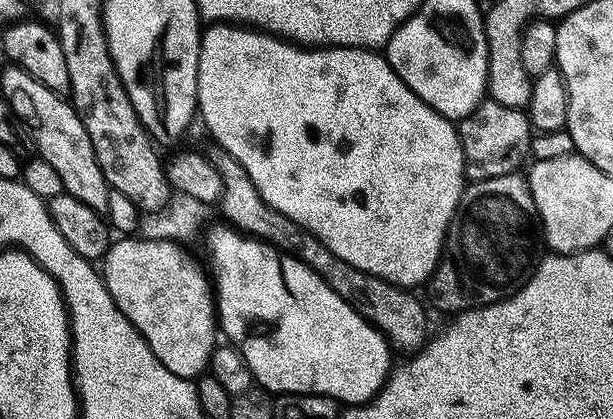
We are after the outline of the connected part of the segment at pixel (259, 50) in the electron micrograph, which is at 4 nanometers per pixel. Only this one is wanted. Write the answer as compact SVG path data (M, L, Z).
M217 23L204 30L201 38L201 58L199 59L199 117L205 120L216 144L226 149L234 159L251 175L251 183L259 195L275 207L287 219L299 223L311 235L315 235L343 263L351 263L367 275L375 275L400 289L416 290L416 285L428 286L441 264L441 254L446 252L447 238L459 207L459 199L467 188L465 176L465 156L458 126L436 113L399 75L389 66L388 60L380 52L368 49L335 49L332 47L302 47L264 31L254 31L249 27L238 27L233 23Z

